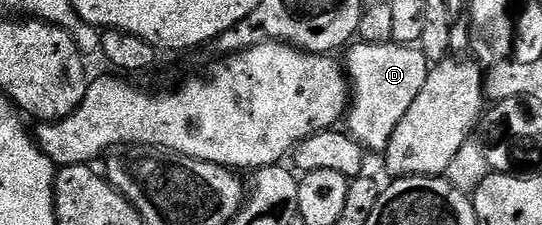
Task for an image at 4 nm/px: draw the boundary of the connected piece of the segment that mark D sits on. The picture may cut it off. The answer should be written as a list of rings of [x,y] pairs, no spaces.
[[[357,41],[348,51],[349,56],[343,59],[351,88],[351,102],[347,108],[348,134],[358,139],[366,152],[383,153],[391,141],[391,133],[395,133],[395,125],[403,121],[415,97],[419,97],[419,89],[423,89],[427,81],[431,64],[417,45]]]

